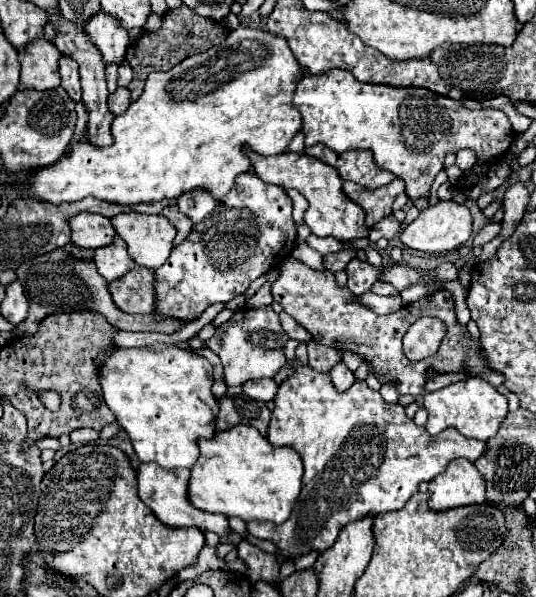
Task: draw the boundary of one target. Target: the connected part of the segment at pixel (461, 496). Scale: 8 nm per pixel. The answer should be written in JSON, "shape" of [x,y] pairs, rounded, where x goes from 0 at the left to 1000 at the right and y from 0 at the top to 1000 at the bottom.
{"shape":[[[871,769],[864,776],[845,772],[830,792],[800,806],[800,829],[800,849],[808,856],[905,843],[905,806]]]}

